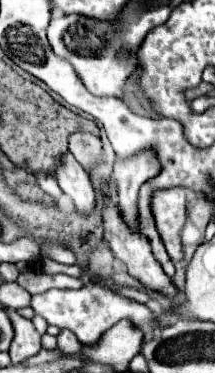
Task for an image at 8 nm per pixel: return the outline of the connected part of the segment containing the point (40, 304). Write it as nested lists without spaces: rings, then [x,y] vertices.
[[[85,282],[85,286],[81,290],[47,290],[43,294],[33,294],[31,308],[35,310],[35,314],[43,316],[49,324],[71,330],[77,336],[77,340],[85,346],[95,344],[121,318],[129,318],[137,326],[141,326],[141,330],[145,332],[145,340],[153,338],[153,332],[155,332],[155,318],[147,306],[127,300],[93,282]]]

